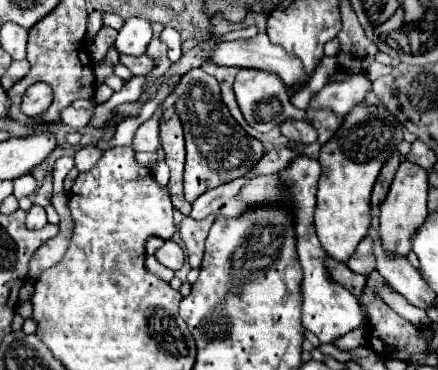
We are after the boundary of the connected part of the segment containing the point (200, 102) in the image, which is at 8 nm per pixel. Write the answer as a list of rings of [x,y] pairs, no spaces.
[[[202,67],[190,69],[182,75],[180,83],[180,97],[174,105],[186,139],[186,169],[184,169],[184,197],[192,203],[198,195],[208,189],[214,189],[222,183],[228,183],[236,177],[248,175],[258,161],[264,157],[264,145],[250,137],[230,115],[228,107],[220,97],[218,81],[208,75]]]

